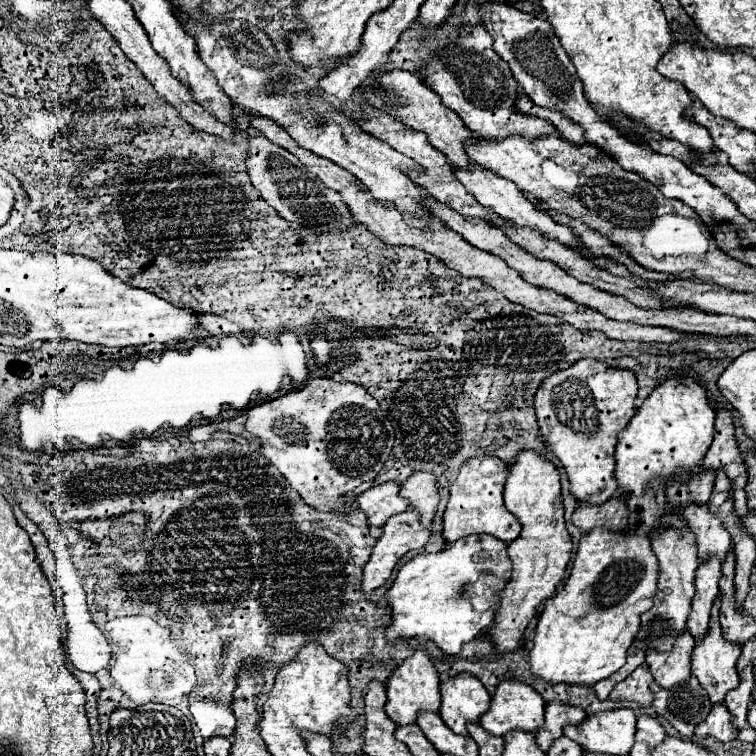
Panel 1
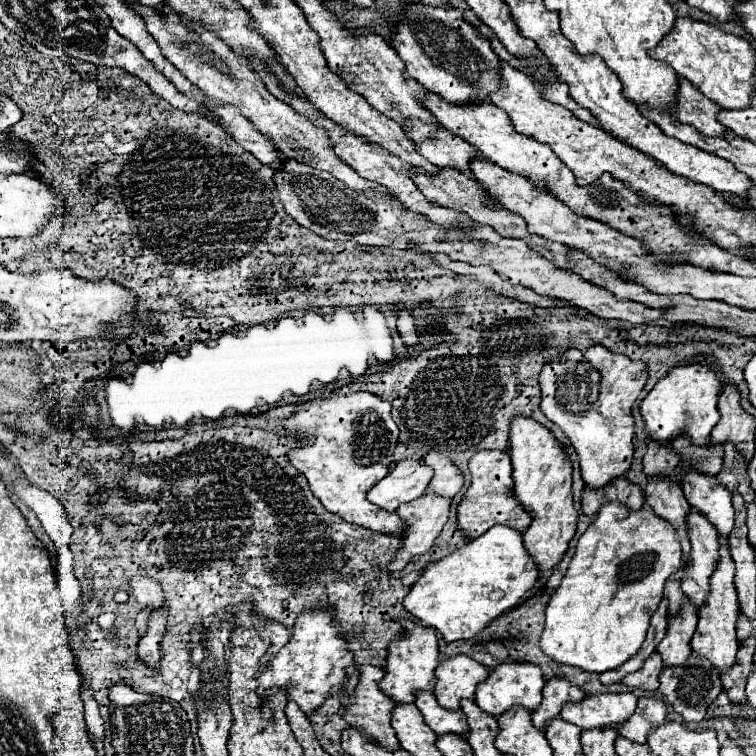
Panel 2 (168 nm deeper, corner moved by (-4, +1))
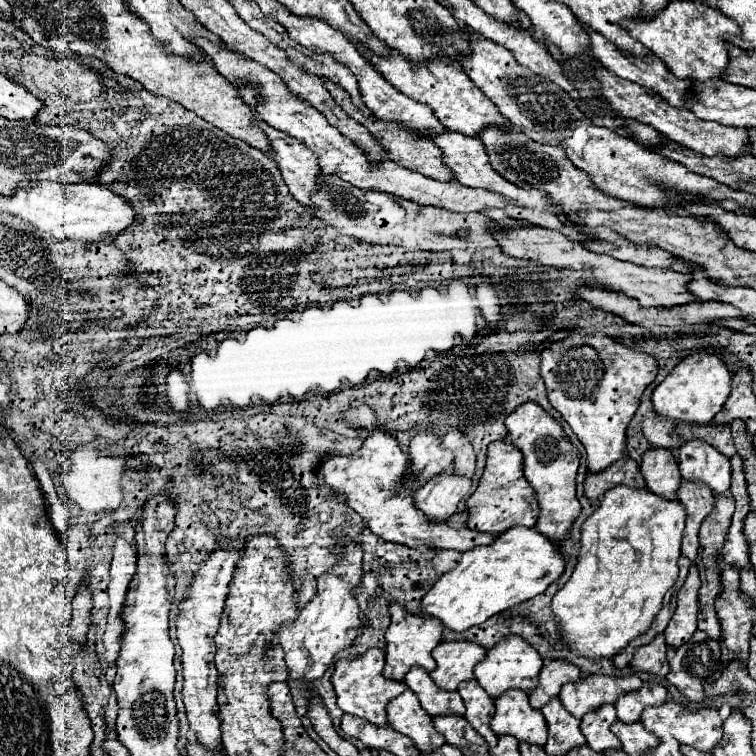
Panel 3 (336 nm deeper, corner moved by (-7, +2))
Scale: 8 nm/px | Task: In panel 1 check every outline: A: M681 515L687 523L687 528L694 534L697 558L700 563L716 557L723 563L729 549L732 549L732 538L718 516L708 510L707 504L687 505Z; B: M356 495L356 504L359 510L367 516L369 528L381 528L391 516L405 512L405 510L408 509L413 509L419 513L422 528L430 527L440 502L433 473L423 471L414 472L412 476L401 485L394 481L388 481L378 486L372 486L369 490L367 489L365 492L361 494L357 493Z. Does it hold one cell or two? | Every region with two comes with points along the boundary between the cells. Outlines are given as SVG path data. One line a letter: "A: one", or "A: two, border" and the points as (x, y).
A: one
B: two, border (400, 485), (398, 493), (408, 502), (410, 508)

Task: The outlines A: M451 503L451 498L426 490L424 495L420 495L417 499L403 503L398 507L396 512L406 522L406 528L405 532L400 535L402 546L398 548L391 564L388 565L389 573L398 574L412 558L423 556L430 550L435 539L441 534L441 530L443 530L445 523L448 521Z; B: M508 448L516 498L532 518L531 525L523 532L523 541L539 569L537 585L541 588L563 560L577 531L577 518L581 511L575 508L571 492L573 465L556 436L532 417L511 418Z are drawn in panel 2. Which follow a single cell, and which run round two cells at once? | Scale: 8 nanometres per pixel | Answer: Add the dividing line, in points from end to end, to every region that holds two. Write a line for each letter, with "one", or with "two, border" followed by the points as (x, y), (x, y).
A: one
B: one

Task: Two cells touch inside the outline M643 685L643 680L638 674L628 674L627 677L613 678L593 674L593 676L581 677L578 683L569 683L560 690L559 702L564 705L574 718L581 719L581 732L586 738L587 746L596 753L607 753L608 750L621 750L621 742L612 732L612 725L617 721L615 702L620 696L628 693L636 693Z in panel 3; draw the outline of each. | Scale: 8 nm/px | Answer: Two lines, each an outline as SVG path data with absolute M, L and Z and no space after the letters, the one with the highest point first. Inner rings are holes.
M630 673L625 678L593 674L581 677L578 683L564 685L559 702L571 716L582 719L587 714L596 713L604 705L615 705L620 696L636 693L642 685L643 680L638 674Z
M604 705L596 713L587 714L581 719L581 732L586 738L587 746L596 753L607 753L608 750L621 750L621 742L612 732L612 725L617 721L615 705Z

